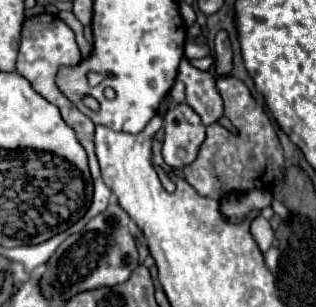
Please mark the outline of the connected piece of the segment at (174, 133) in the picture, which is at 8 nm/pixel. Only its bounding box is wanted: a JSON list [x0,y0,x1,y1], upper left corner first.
[162,104,206,170]

